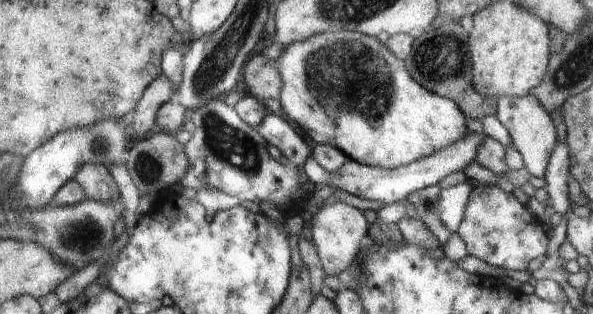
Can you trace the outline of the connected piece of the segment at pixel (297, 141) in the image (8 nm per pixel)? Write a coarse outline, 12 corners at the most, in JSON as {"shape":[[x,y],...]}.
{"shape":[[277,113],[257,129],[289,164],[312,154],[305,140]]}

